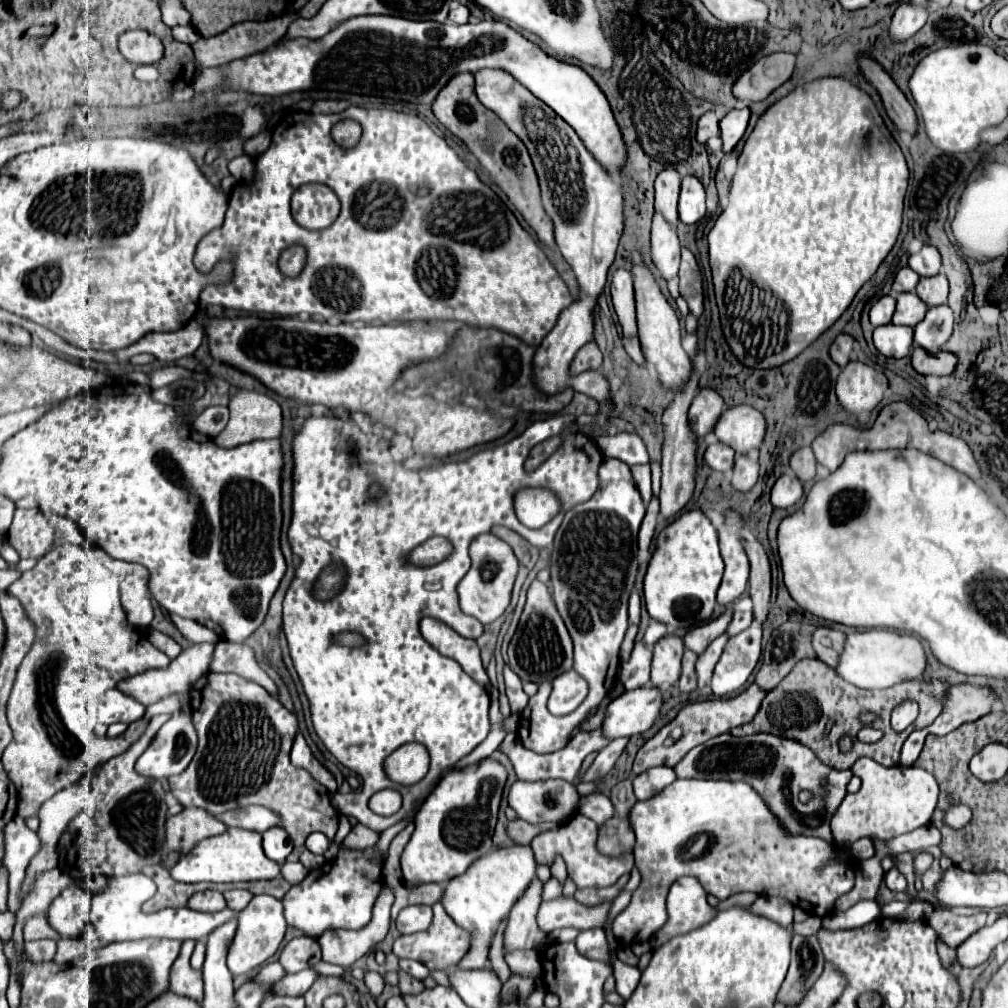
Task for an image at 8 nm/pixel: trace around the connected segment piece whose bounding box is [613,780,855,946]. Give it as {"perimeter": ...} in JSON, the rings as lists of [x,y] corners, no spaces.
{"perimeter":[[[675,780],[673,784],[669,784],[669,788],[663,788],[657,796],[651,796],[649,800],[637,802],[637,804],[631,808],[631,812],[629,812],[629,822],[631,822],[633,832],[635,832],[635,836],[637,836],[637,844],[635,844],[635,866],[637,866],[637,870],[641,872],[641,884],[639,884],[639,888],[633,892],[629,906],[627,906],[625,910],[621,910],[621,912],[615,916],[615,920],[613,920],[613,934],[615,934],[615,938],[617,938],[621,944],[627,944],[627,946],[633,944],[633,942],[645,942],[645,940],[649,940],[649,938],[667,922],[667,910],[665,910],[667,890],[669,890],[669,886],[671,886],[677,878],[681,878],[681,876],[695,876],[695,878],[701,882],[701,886],[705,888],[705,892],[717,896],[719,900],[725,900],[725,898],[729,898],[731,894],[737,894],[737,892],[755,892],[755,894],[759,894],[759,896],[779,896],[779,898],[785,898],[785,900],[789,900],[791,904],[803,908],[807,914],[819,916],[819,918],[823,918],[823,916],[827,916],[829,912],[833,912],[835,900],[837,900],[839,896],[847,894],[847,892],[853,888],[853,880],[855,880],[853,868],[851,868],[849,864],[835,864],[835,862],[831,862],[831,858],[833,858],[833,844],[821,840],[821,838],[789,836],[789,834],[781,828],[779,820],[769,812],[769,808],[767,808],[767,804],[763,802],[763,798],[761,798],[749,784],[745,784],[745,782],[727,782],[727,780]]]}

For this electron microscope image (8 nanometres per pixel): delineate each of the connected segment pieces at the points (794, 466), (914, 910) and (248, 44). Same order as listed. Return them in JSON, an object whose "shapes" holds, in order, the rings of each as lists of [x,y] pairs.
{"shapes":[[[[809,446],[799,448],[793,456],[791,456],[791,470],[795,472],[795,476],[801,482],[813,480],[815,478],[815,456],[811,452]]],[[[909,902],[909,908],[895,918],[899,918],[899,920],[927,920],[929,910],[933,910],[933,906],[927,902]]],[[[287,14],[275,20],[267,20],[267,22],[241,22],[231,26],[229,30],[225,30],[223,34],[211,36],[211,38],[199,38],[193,44],[193,52],[195,52],[195,64],[197,68],[211,68],[211,66],[223,66],[229,64],[237,58],[247,58],[251,54],[263,52],[267,48],[271,48],[277,40],[281,40],[281,36],[287,34],[289,24],[297,18],[299,14]]]]}

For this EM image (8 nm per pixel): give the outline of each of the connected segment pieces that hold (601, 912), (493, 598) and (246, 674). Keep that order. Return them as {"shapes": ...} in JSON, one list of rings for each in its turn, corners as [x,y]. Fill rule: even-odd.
{"shapes":[[[[559,896],[549,902],[541,902],[537,922],[543,932],[551,932],[557,928],[577,928],[577,930],[591,930],[591,928],[605,928],[607,914],[609,914],[611,902],[597,904],[597,906],[585,906],[579,904],[573,896]]],[[[491,532],[481,534],[481,536],[477,536],[477,540],[473,540],[473,544],[469,546],[469,556],[471,556],[471,568],[457,586],[461,610],[465,614],[477,618],[481,624],[489,624],[489,622],[497,620],[509,606],[511,588],[513,588],[519,564],[517,564],[513,550],[509,548],[509,544]]],[[[221,640],[221,644],[215,650],[213,662],[211,662],[211,670],[213,672],[235,672],[251,682],[257,682],[269,694],[277,696],[277,684],[263,672],[263,668],[257,662],[255,650],[247,644],[235,644],[229,640]]]]}

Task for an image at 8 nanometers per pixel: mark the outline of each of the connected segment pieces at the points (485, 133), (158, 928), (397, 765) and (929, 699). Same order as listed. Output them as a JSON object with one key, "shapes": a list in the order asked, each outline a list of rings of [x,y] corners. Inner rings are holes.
{"shapes":[[[[461,72],[441,88],[437,94],[437,100],[433,100],[433,114],[435,118],[457,138],[461,138],[471,154],[479,160],[481,168],[489,172],[491,180],[507,194],[507,198],[515,204],[515,208],[523,214],[525,222],[537,232],[539,240],[543,240],[547,246],[553,248],[553,222],[545,214],[537,184],[537,174],[531,164],[531,158],[527,154],[525,144],[507,128],[503,126],[501,118],[497,118],[491,110],[487,110],[475,96],[475,80],[471,72]]],[[[131,874],[121,878],[111,878],[109,886],[101,894],[93,894],[91,924],[97,930],[101,944],[111,944],[119,940],[137,940],[137,938],[177,938],[177,940],[203,940],[217,926],[233,920],[237,914],[229,908],[221,912],[195,912],[191,908],[163,908],[153,914],[143,914],[141,904],[155,894],[155,884],[143,874]]],[[[403,744],[385,762],[385,774],[389,780],[411,786],[419,782],[429,770],[429,754],[421,744]]],[[[805,658],[799,660],[797,666],[793,668],[793,672],[773,690],[769,690],[767,698],[763,700],[757,716],[743,726],[737,726],[731,730],[733,736],[747,736],[747,734],[759,734],[759,732],[771,732],[783,738],[793,738],[805,746],[809,746],[817,758],[835,768],[835,770],[847,770],[853,766],[853,762],[861,756],[873,758],[875,762],[883,764],[883,766],[897,766],[899,764],[899,752],[901,746],[905,742],[905,738],[915,730],[915,728],[925,728],[929,726],[937,714],[941,714],[941,698],[945,696],[945,682],[941,680],[931,680],[931,682],[921,682],[921,680],[909,680],[909,682],[901,682],[889,690],[863,690],[863,688],[853,688],[853,684],[845,684],[845,680],[841,680],[841,676],[837,676],[835,668],[827,666],[821,660],[813,660],[813,658]],[[903,700],[915,700],[919,704],[919,716],[917,722],[911,724],[905,732],[893,732],[889,718],[891,718],[891,710],[903,702]],[[863,712],[873,712],[877,718],[875,722],[871,722],[873,728],[883,730],[883,738],[875,744],[863,744],[857,740],[857,732],[865,726],[861,724],[859,716]],[[831,722],[835,724],[835,728],[831,730],[831,734],[827,738],[823,738],[823,730],[825,724]],[[849,734],[849,738],[853,740],[853,748],[849,752],[841,752],[839,750],[839,740]]]]}

